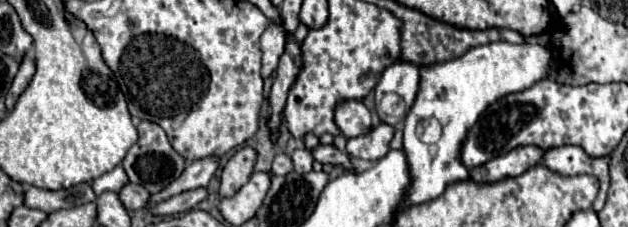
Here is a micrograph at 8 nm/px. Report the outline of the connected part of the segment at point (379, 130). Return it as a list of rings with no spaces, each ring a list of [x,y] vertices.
[[[381,121],[379,125],[373,125],[373,129],[369,133],[349,139],[347,141],[347,153],[351,157],[357,157],[357,159],[377,161],[389,151],[389,143],[393,139],[393,131],[395,129],[389,123]]]

